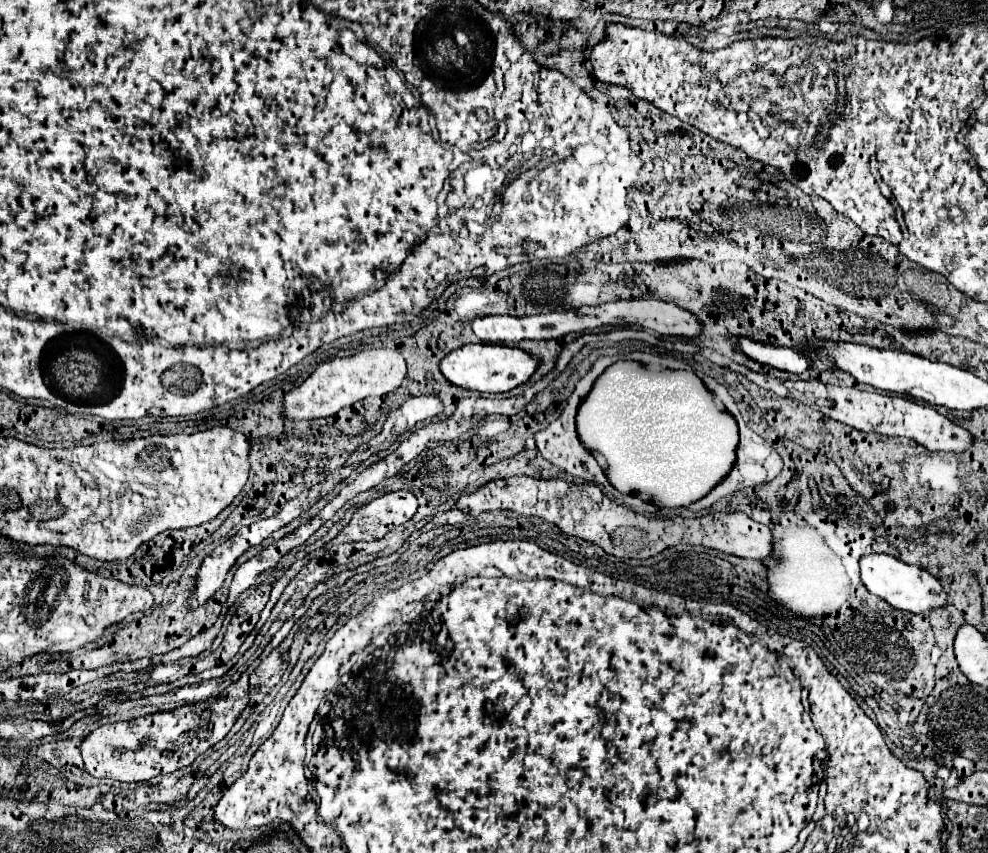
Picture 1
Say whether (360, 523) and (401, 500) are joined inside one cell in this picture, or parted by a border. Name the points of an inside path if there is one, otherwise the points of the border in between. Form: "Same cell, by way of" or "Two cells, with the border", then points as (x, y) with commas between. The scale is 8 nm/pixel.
Same cell, by way of (374, 516), (392, 501)

